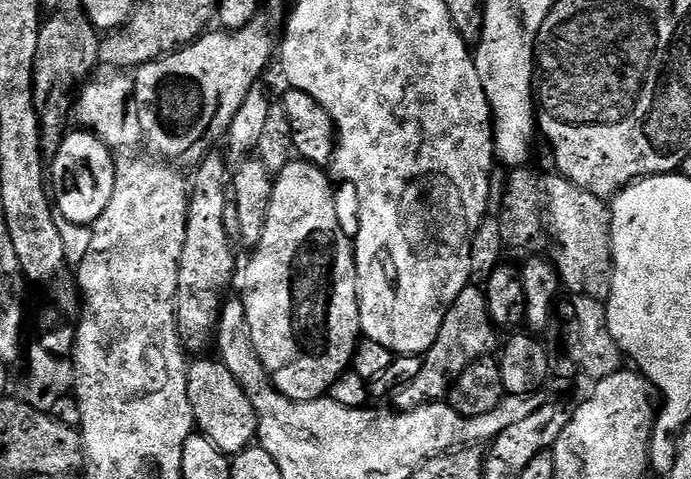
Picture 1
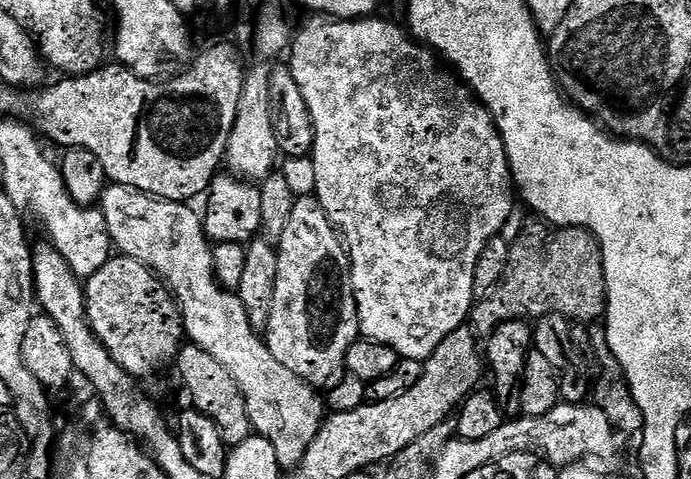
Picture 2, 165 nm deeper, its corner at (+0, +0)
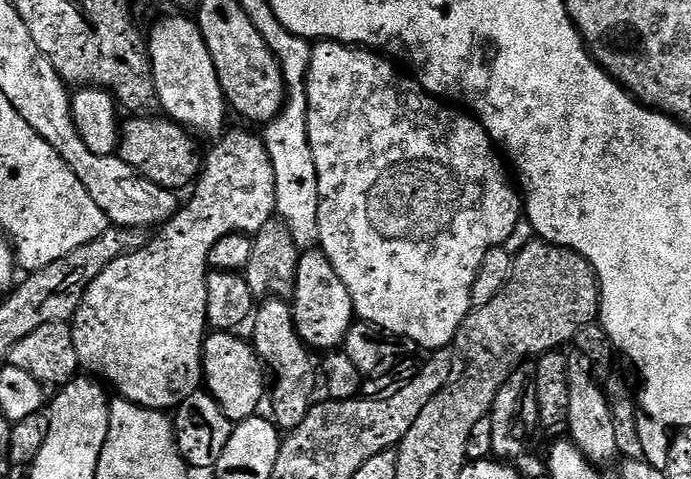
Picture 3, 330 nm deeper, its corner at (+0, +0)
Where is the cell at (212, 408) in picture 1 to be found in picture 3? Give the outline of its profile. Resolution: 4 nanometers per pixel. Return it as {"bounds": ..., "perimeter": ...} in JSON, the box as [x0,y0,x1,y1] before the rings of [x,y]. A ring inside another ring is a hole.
{"bounds":[204,331,266,422],"perimeter":[[[209,331],[204,337],[204,378],[208,395],[222,406],[226,418],[233,422],[248,420],[261,411],[260,403],[266,400],[266,384],[264,388],[264,376],[266,377],[266,365],[260,359],[255,348],[247,339],[238,336],[235,331]]]}

